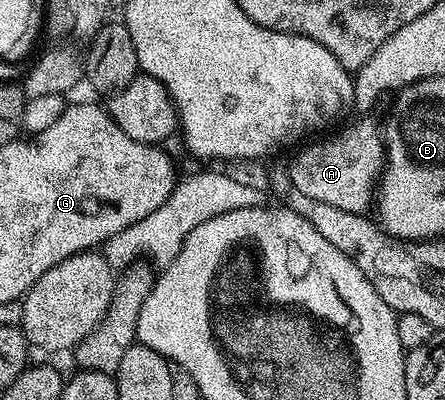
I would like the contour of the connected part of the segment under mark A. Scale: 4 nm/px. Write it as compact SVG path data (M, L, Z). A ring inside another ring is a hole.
M358 121L307 149L299 148L294 162L289 162L290 181L296 187L296 191L304 191L308 199L320 199L320 203L332 203L332 207L340 207L340 211L352 211L353 213L366 213L371 208L376 197L376 186L382 175L384 164L384 141L380 136L380 125L374 121Z

